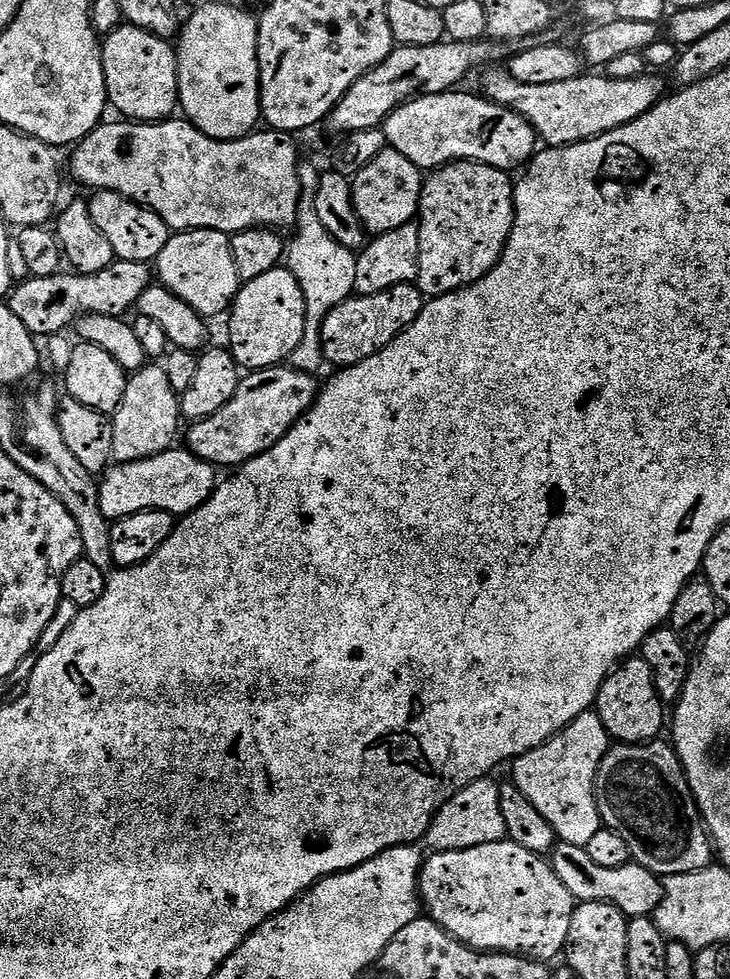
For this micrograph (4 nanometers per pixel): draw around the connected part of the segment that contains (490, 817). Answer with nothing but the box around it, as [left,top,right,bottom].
[426,778,507,852]

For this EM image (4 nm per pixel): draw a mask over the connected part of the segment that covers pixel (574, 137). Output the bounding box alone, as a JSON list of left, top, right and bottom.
[479,70,666,148]

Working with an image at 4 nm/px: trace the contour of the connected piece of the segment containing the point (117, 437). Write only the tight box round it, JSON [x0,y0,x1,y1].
[110,363,182,464]

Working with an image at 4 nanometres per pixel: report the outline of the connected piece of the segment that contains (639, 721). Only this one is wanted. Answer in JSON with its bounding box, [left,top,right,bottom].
[594,658,666,744]

